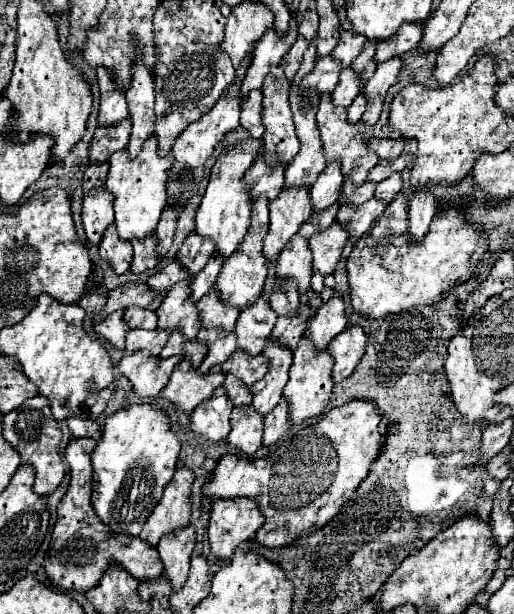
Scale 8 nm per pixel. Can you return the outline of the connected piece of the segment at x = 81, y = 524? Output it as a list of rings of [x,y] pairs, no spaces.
[[[99,434],[91,438],[73,438],[65,450],[65,460],[71,470],[71,482],[67,494],[59,502],[57,522],[45,556],[45,572],[49,576],[49,582],[61,590],[91,590],[93,586],[97,586],[97,582],[111,564],[123,566],[139,582],[157,580],[163,574],[163,566],[155,548],[151,548],[141,538],[109,532],[109,528],[99,522],[97,514],[91,512],[91,452],[97,442]]]

